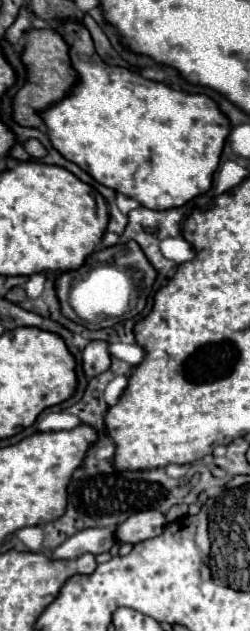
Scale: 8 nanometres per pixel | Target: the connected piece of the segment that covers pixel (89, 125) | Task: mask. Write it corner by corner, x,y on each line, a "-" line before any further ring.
63,21
63,23
57,23
53,27
63,39
65,43
69,45
69,57
71,57
71,67
75,69
77,73
77,83
73,85
73,91
69,91
69,95
65,95
65,99
61,99
61,103
55,103
53,107
47,107
45,111
39,111
43,123
47,125
49,129
49,139
51,139
51,145
67,159
67,161
73,161
75,165
79,165
83,171
87,171
97,183
105,185
105,187
111,187
115,189
117,193
123,193
123,195
129,195
131,199
135,199
139,205
147,207
147,209
171,209
171,207
181,207
185,205
189,199
205,193
209,187
211,187
211,181
213,181
213,173
219,165
219,155
223,151
223,145
225,145
225,135
229,135
231,131
231,123
229,119
219,111
217,103
213,99
209,99
207,95
189,95
189,93
183,93
183,91
173,91
171,87
163,85
163,83
157,83
157,81
149,81
149,79
143,79
139,73
133,73
125,67
117,67
117,65
107,65
103,59
99,59
95,47
93,47
93,41
91,41
91,35
89,31
85,29
85,25
81,21

